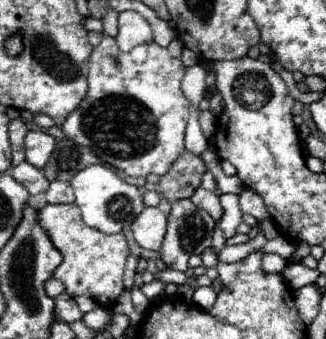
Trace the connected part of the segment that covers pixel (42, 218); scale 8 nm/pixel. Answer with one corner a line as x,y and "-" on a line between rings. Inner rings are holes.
48,203
42,207
36,207
38,225
46,231
52,245
62,253
62,263
54,269
54,279
62,281
66,287
66,293
70,297
86,295
92,297
98,305
112,309
118,295
124,291
122,273
126,259
130,255
126,237
122,233
106,235
98,229
88,227
74,203

